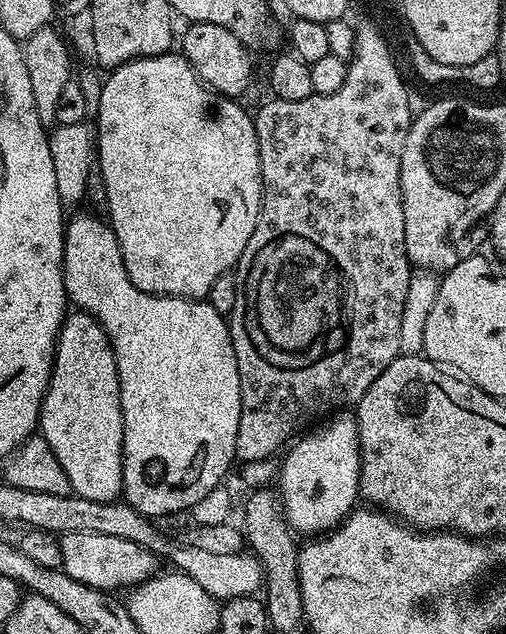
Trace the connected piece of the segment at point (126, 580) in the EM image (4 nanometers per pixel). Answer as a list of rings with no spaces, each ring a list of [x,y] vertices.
[[[67,532],[60,536],[60,570],[88,587],[116,592],[116,587],[134,588],[158,574],[159,559],[152,552],[124,537],[95,532]]]

